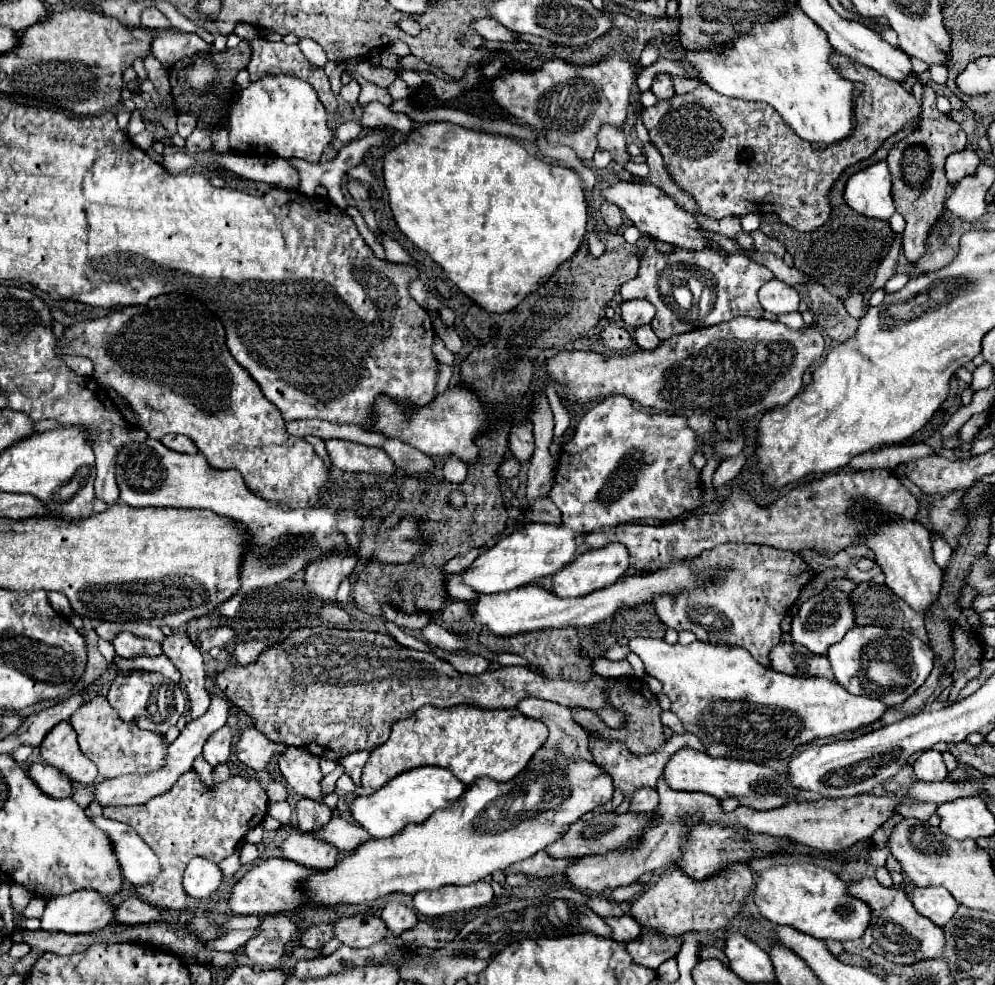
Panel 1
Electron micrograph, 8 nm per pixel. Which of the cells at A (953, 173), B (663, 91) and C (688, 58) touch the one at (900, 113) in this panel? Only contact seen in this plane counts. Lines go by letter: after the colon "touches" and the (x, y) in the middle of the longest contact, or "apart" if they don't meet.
A: apart
B: touches (666, 98)
C: touches (764, 103)

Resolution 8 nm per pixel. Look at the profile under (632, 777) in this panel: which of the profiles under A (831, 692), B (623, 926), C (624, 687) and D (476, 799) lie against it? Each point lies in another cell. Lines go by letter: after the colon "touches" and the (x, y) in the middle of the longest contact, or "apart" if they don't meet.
A: touches (699, 738)
B: apart
C: touches (622, 742)
D: touches (605, 772)

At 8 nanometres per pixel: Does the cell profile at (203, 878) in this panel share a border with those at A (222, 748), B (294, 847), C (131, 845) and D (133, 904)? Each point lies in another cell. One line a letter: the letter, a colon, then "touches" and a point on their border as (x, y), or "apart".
A: apart
B: apart
C: apart
D: apart

